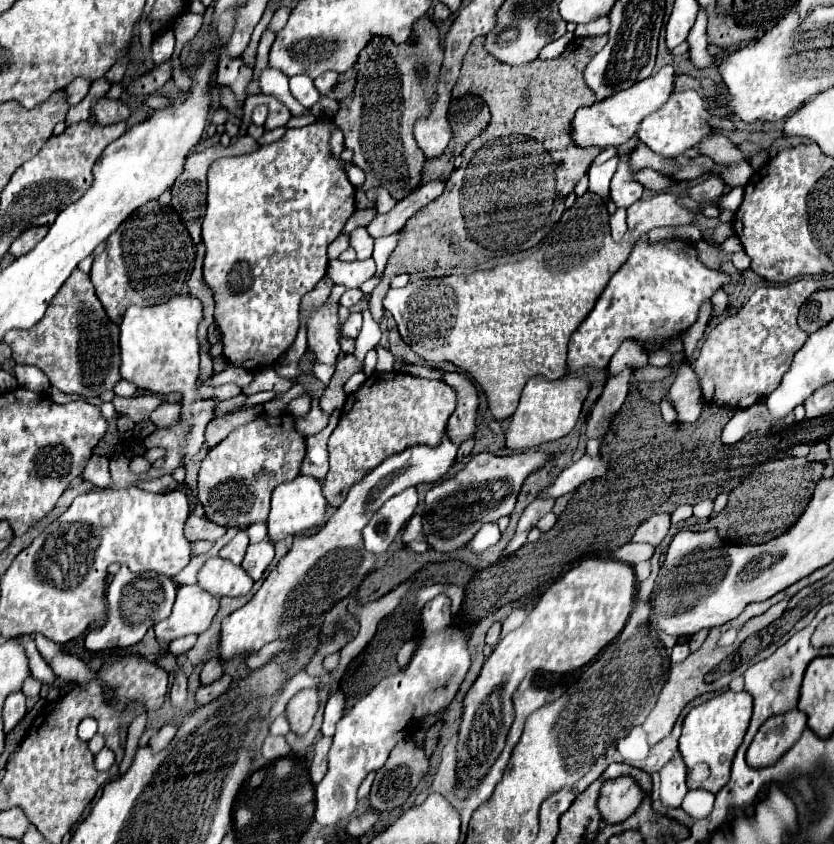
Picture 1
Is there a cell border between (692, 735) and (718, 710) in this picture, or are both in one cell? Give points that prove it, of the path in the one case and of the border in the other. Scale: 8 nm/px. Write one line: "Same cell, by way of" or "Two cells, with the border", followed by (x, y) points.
Same cell, by way of (711, 730)

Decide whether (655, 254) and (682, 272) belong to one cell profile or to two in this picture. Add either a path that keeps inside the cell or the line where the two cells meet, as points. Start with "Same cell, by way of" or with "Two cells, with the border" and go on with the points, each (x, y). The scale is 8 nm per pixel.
Same cell, by way of (668, 260)

